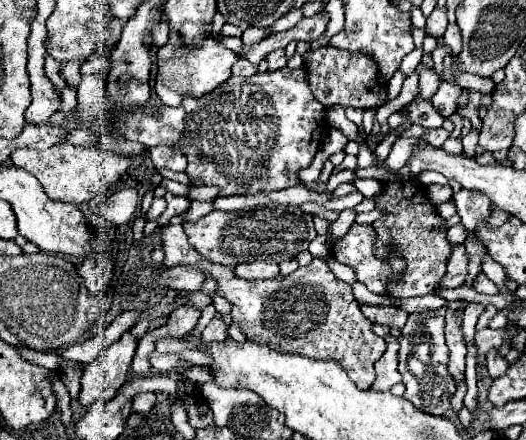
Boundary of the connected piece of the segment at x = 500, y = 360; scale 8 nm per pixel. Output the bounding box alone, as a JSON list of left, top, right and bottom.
[486,349,508,379]

